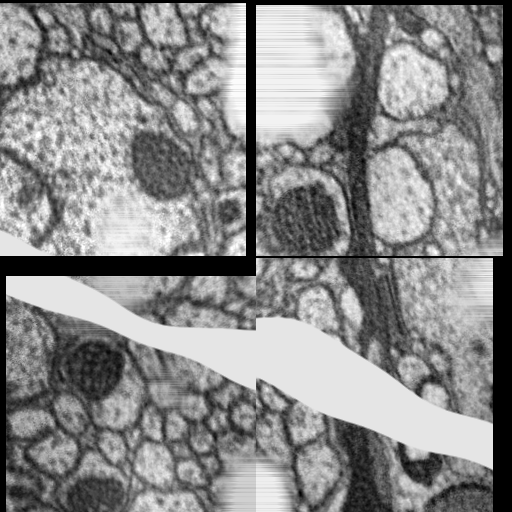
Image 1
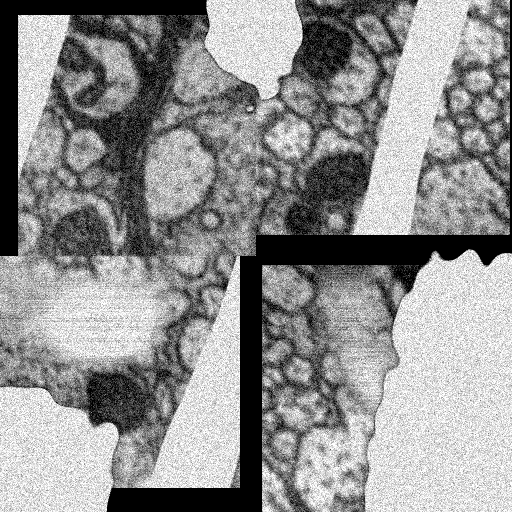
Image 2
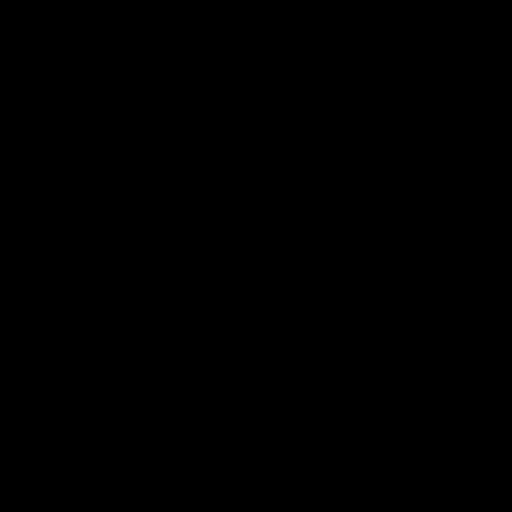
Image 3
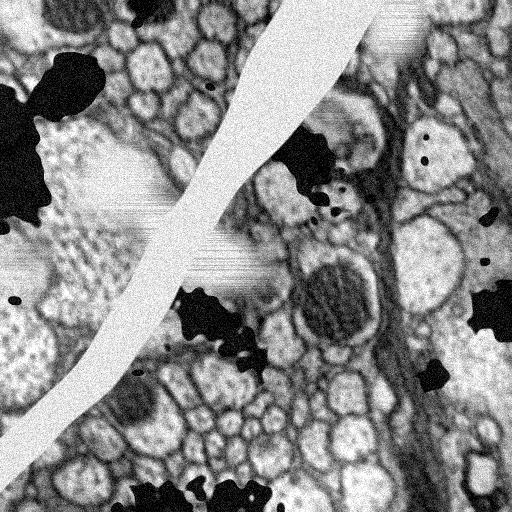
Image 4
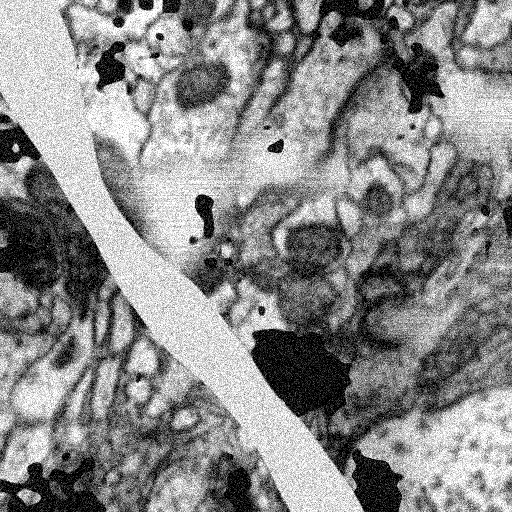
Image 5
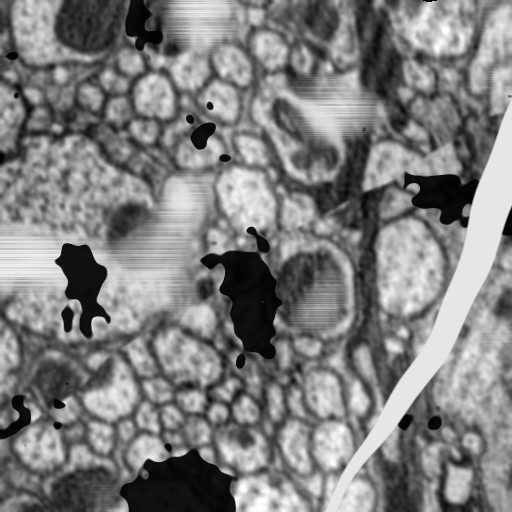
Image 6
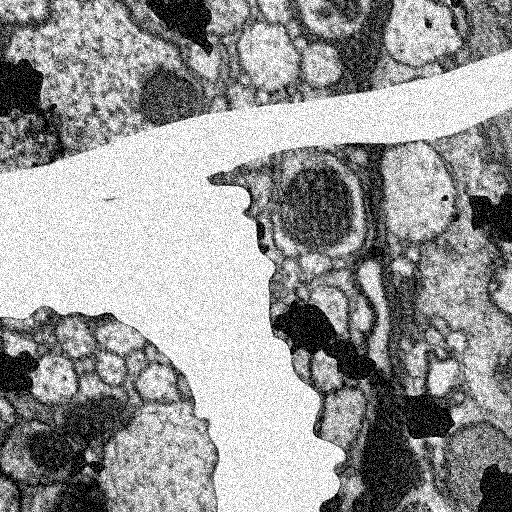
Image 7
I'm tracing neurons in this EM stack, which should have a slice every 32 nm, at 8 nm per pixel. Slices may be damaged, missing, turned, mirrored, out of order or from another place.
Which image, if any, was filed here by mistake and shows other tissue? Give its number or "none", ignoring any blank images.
5

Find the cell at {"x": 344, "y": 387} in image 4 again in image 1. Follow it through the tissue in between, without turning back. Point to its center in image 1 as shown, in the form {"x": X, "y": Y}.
{"x": 316, "y": 309}

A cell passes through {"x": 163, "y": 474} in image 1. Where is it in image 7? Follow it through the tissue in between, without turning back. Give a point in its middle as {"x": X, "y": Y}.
{"x": 157, "y": 384}

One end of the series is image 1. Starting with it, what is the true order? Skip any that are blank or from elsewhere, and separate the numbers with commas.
1, 2, 4, 6, 7

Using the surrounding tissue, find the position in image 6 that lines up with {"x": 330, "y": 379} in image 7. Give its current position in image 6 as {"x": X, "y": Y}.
{"x": 329, "y": 463}

